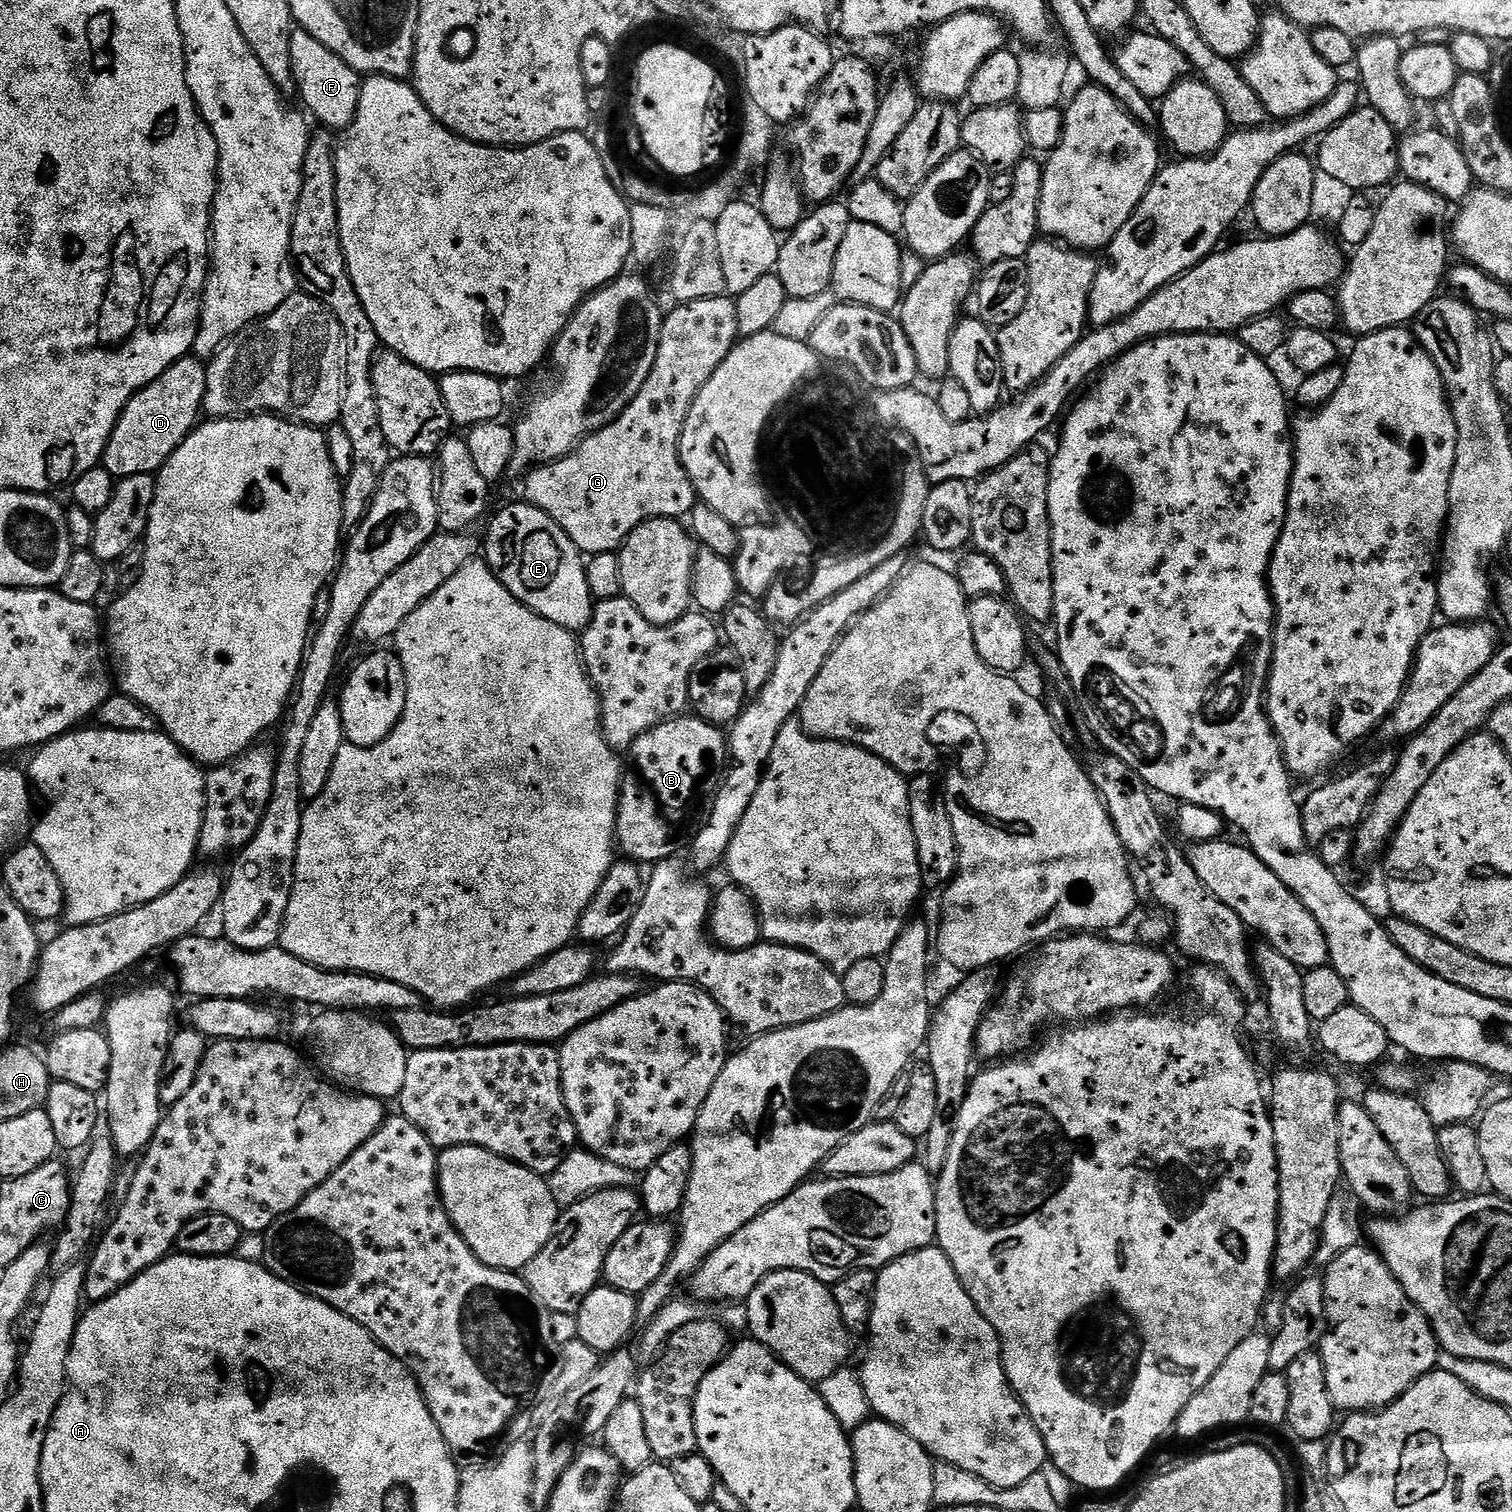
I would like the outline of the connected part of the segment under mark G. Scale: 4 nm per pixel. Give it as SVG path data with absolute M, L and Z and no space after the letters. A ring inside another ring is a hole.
M728 294L702 298L689 304L676 304L673 309L664 317L658 358L654 358L654 366L642 390L628 403L626 410L622 410L622 414L604 428L591 432L568 455L549 460L523 477L527 503L558 522L570 542L574 542L581 554L589 557L616 552L625 538L647 520L687 517L698 503L696 487L680 461L682 426L686 422L686 414L690 414L690 406L694 406L694 398L702 386L706 386L714 370L722 366L726 354L730 354L740 336L738 310L735 299Z

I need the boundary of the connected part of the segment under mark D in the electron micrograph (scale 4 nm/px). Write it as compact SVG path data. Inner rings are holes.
M189 354L174 362L161 376L154 378L154 382L135 392L110 434L102 467L117 478L159 473L174 450L178 450L180 443L197 427L204 407L207 377L205 361Z

